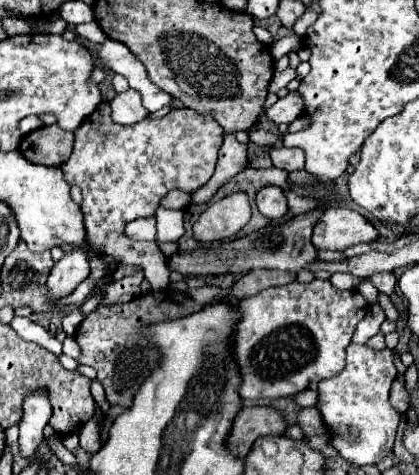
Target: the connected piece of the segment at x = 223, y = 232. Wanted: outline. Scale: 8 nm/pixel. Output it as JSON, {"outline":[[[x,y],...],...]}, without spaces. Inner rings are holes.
{"outline":[[[235,192],[229,198],[213,202],[195,222],[193,234],[199,242],[213,242],[235,236],[251,218],[247,194]]]}

